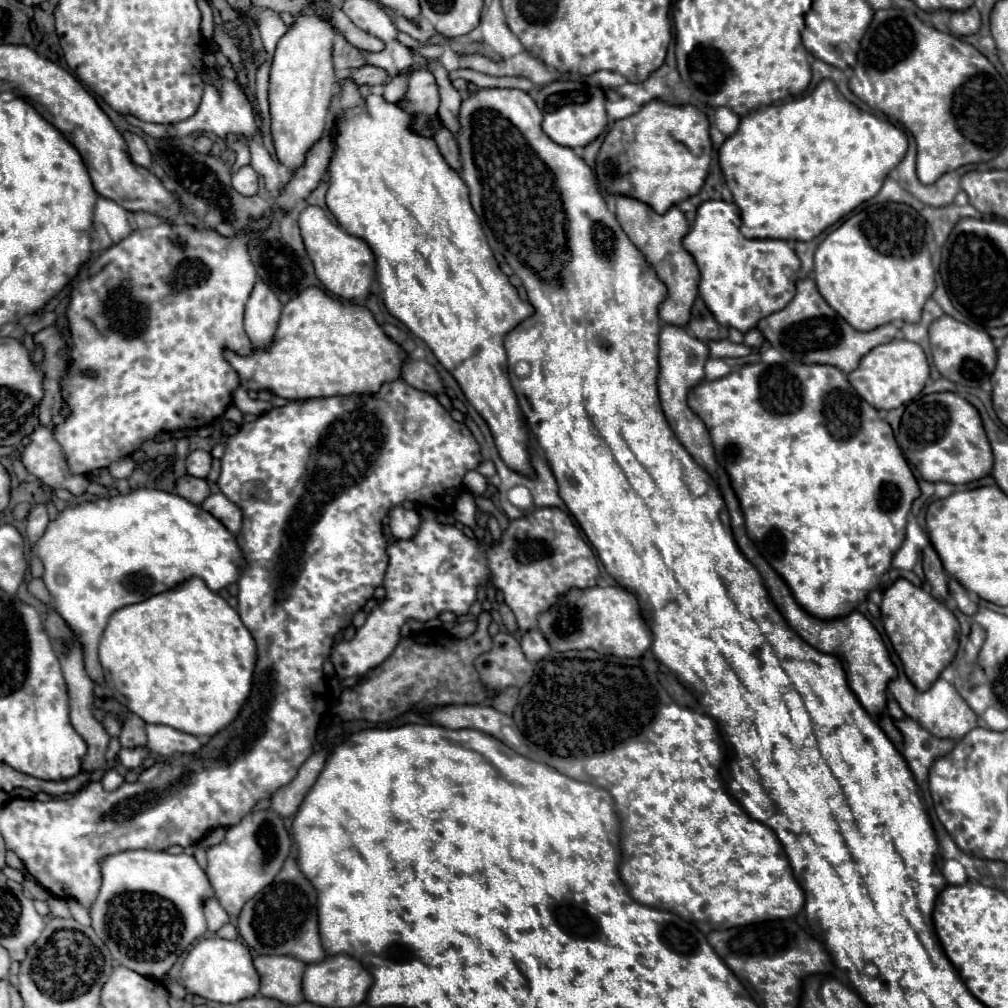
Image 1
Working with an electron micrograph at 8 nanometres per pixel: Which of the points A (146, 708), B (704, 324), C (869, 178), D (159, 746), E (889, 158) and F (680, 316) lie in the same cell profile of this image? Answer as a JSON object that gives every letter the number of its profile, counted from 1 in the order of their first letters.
{"A":1,"B":2,"C":3,"D":4,"E":3,"F":5}

